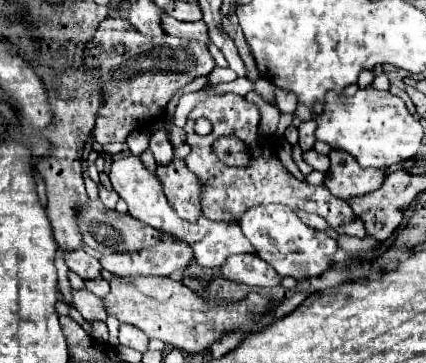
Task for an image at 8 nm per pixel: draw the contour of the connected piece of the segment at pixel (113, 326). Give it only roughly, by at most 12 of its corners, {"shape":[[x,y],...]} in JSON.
{"shape":[[114,316],[106,321],[109,338],[108,343],[119,345],[120,322]]}

